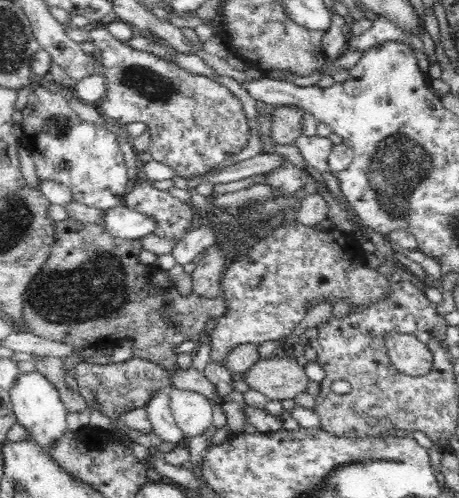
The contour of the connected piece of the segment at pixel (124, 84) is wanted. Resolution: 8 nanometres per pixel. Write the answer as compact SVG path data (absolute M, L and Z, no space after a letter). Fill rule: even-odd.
M63 25L76 42L93 42L106 69L106 95L95 105L107 121L124 127L142 122L150 129L151 158L168 166L176 176L191 180L247 148L251 133L238 98L216 81L179 68L170 60L140 51L114 38L103 25L92 30Z

